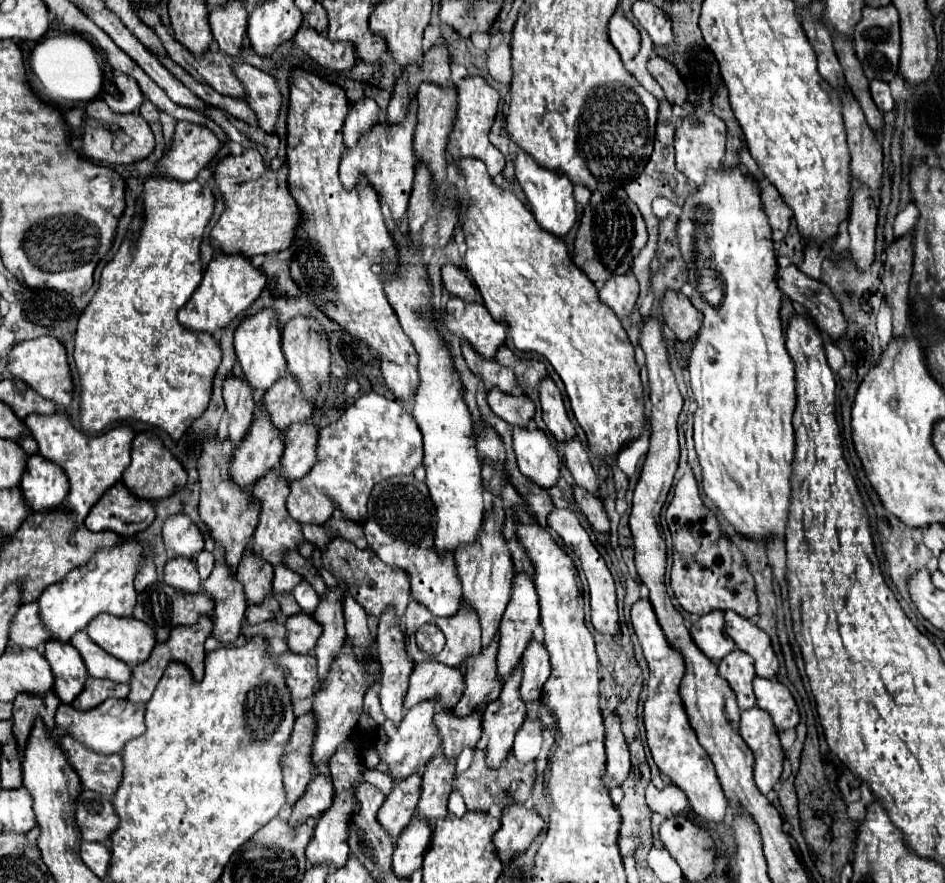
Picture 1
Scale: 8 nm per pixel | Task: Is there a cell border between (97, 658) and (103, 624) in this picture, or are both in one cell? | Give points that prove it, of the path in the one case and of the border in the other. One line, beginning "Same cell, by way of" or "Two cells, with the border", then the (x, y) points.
Two cells, with the border (86, 630), (90, 639), (97, 643), (104, 651), (113, 655), (116, 659), (133, 666)

